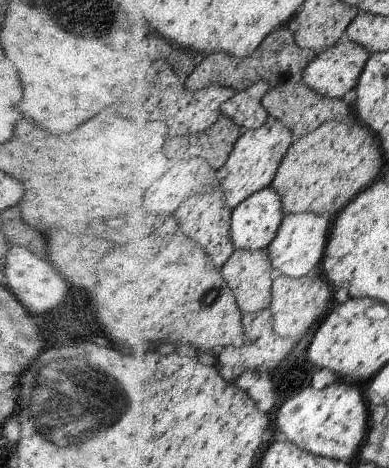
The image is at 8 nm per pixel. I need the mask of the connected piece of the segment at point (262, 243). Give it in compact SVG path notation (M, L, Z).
M273 186L263 189L234 209L232 237L237 249L267 249L280 234L286 217L284 197Z

